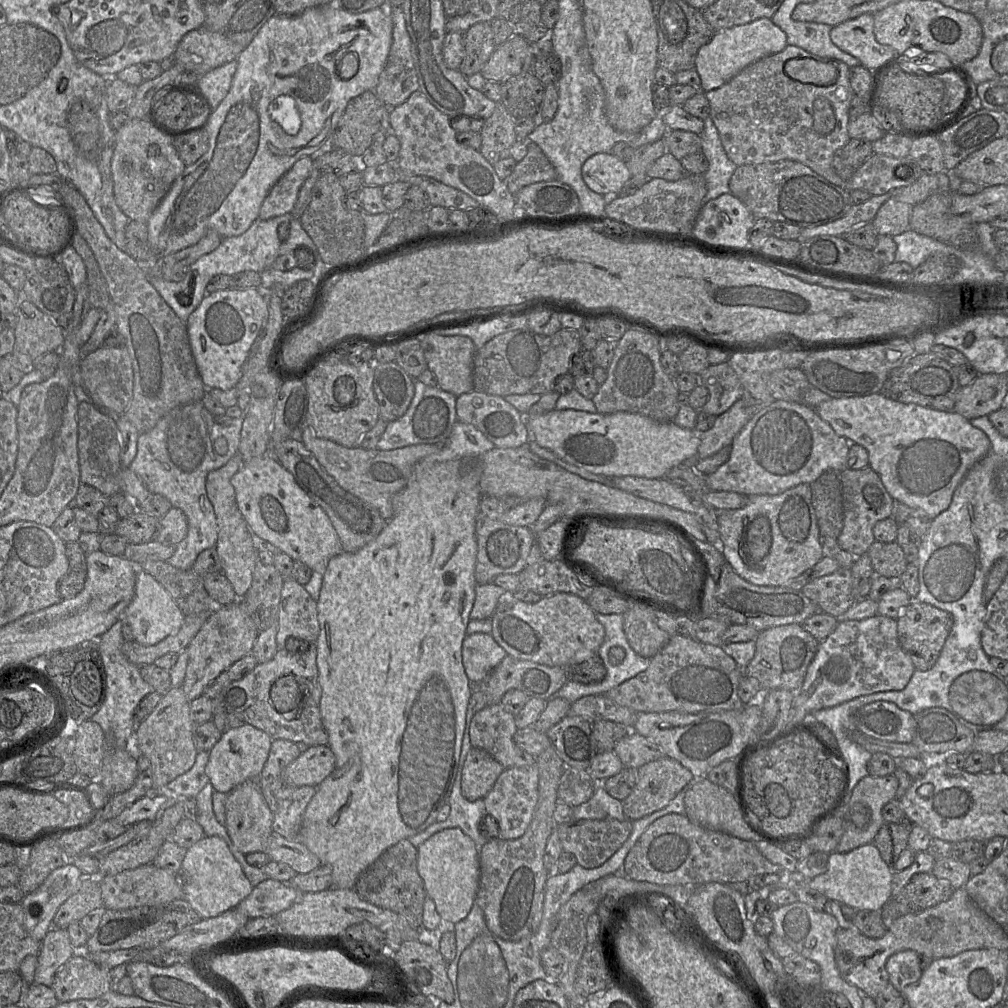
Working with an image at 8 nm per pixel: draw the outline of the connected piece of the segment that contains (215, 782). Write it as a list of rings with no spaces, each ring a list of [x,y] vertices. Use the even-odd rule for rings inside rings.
[[[247,723],[223,733],[209,751],[209,760],[205,767],[205,773],[214,790],[229,793],[239,784],[257,779],[268,758],[271,742],[272,738],[267,733]]]

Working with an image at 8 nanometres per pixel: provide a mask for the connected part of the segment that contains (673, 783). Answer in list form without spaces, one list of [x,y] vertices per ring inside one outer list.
[[[667,756],[644,764],[637,769],[637,781],[632,792],[622,801],[626,819],[636,821],[663,809],[694,780],[689,769]]]

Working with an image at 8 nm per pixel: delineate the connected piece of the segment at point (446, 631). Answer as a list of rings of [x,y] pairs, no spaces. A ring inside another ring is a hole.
[[[457,421],[441,451],[419,461],[414,466],[405,488],[392,498],[393,515],[382,532],[356,552],[341,552],[333,556],[326,566],[320,597],[317,600],[320,624],[317,639],[317,666],[319,682],[322,686],[321,718],[328,732],[328,746],[333,751],[336,762],[332,773],[316,786],[315,795],[305,809],[298,840],[319,858],[321,865],[331,866],[332,886],[330,888],[354,888],[359,874],[387,848],[402,839],[424,831],[435,823],[439,810],[448,803],[459,764],[466,712],[472,695],[472,683],[462,662],[462,644],[471,620],[470,613],[475,601],[476,588],[475,525],[481,500],[480,468],[476,459],[494,447],[494,444],[475,426]]]

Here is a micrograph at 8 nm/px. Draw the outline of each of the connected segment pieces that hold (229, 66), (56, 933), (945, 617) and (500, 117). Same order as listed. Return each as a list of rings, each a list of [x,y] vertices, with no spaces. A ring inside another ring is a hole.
[[[230,61],[204,75],[200,75],[195,88],[205,97],[211,110],[217,108],[228,94],[237,69],[237,61]]]
[[[51,928],[41,942],[37,954],[37,967],[33,983],[51,986],[55,973],[70,959],[77,950],[72,946],[65,928]]]
[[[913,601],[902,610],[897,618],[898,637],[917,670],[928,670],[936,663],[953,622],[953,616],[949,612],[924,602]]]
[[[498,103],[492,115],[484,120],[480,131],[480,153],[492,165],[510,157],[511,147],[518,140],[514,129],[515,119]]]

